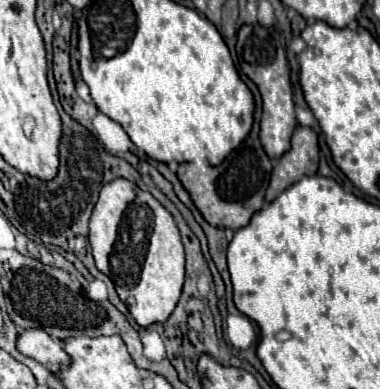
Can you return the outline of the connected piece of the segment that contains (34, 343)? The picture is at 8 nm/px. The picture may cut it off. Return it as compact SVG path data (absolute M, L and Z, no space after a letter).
M44 329L22 331L18 339L18 349L42 363L52 373L58 373L70 365L70 355L64 351L62 341L50 337Z

